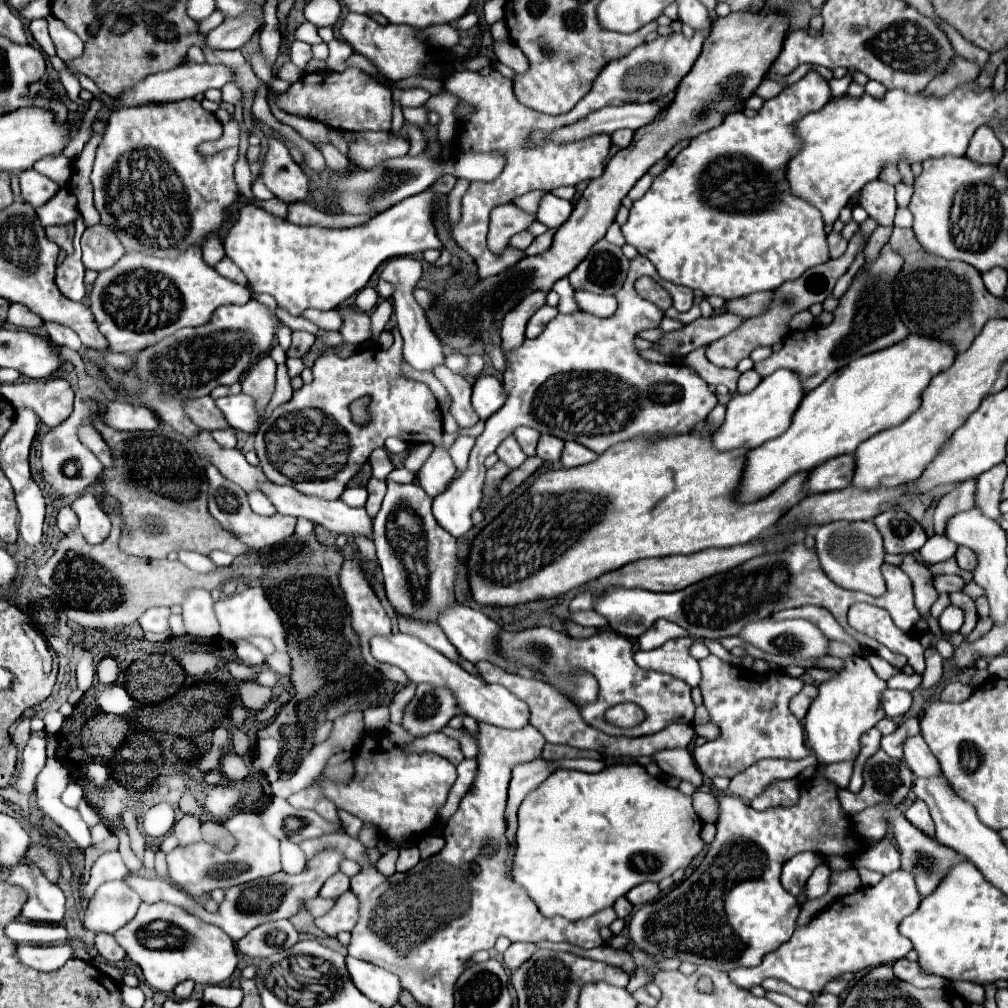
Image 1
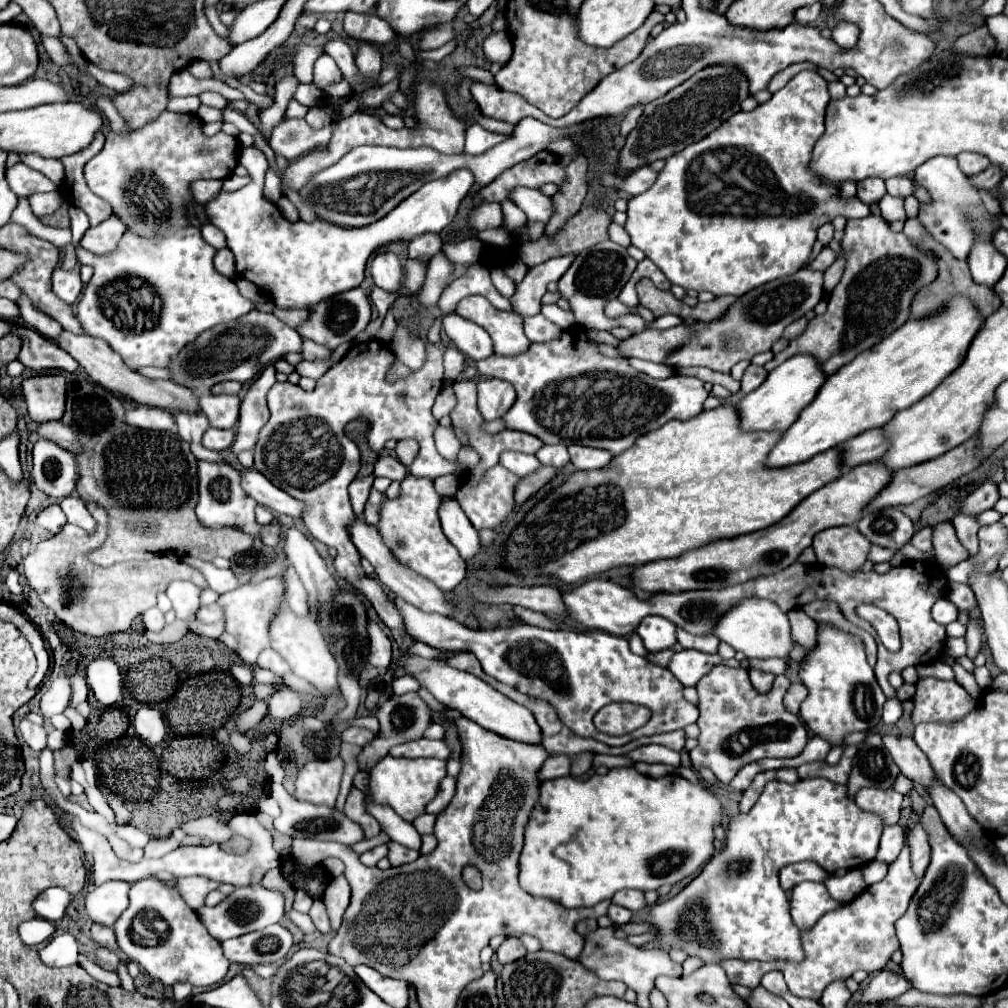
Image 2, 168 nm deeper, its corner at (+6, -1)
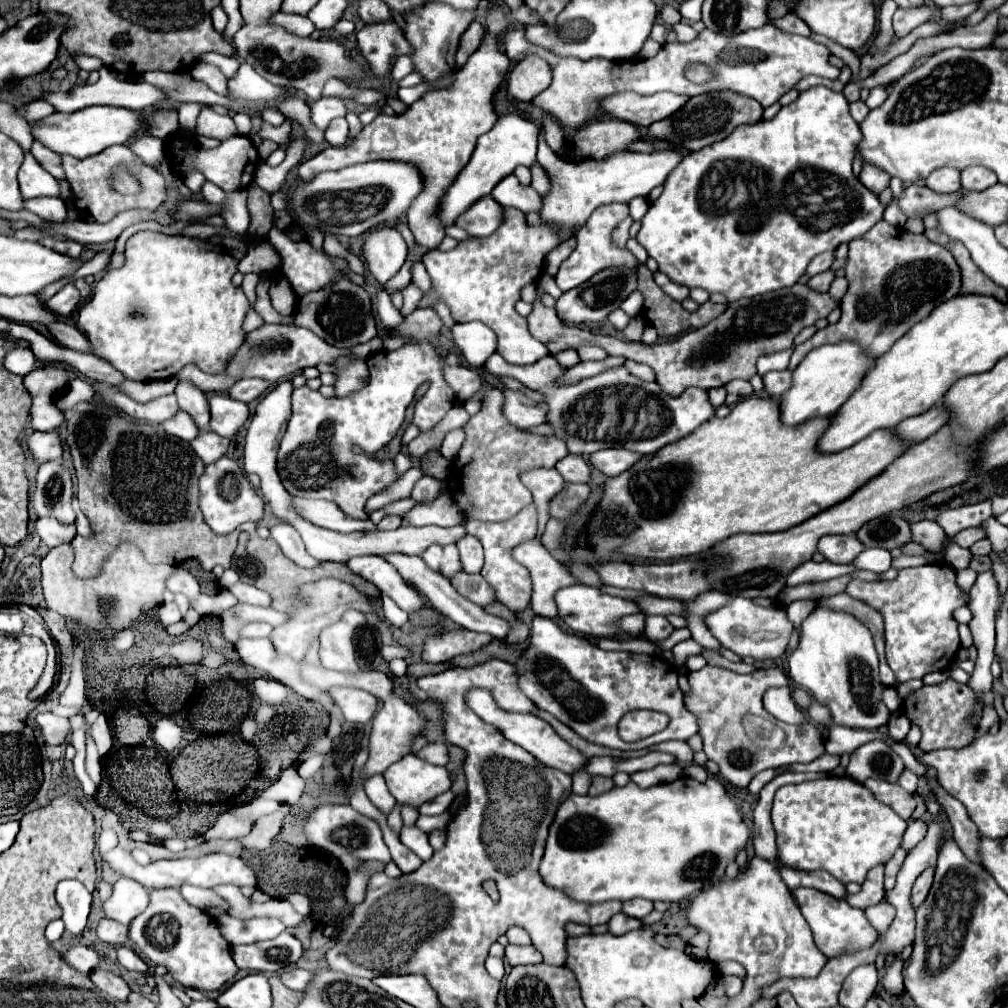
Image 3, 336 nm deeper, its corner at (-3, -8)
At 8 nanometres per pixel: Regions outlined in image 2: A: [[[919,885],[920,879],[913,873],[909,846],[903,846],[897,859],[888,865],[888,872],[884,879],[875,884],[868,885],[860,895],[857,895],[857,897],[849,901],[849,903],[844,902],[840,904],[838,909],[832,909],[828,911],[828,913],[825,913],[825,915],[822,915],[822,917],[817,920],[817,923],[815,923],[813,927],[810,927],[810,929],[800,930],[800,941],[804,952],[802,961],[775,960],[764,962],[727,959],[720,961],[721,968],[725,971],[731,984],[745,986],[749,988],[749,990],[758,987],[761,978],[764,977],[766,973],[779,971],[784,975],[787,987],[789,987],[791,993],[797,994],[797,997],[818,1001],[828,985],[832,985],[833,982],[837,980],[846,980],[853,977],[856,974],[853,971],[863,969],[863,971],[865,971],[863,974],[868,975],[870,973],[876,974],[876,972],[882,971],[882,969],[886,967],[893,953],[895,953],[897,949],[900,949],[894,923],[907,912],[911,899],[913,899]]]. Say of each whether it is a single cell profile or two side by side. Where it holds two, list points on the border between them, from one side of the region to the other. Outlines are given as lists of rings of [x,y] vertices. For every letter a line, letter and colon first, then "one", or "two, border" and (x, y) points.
A: one

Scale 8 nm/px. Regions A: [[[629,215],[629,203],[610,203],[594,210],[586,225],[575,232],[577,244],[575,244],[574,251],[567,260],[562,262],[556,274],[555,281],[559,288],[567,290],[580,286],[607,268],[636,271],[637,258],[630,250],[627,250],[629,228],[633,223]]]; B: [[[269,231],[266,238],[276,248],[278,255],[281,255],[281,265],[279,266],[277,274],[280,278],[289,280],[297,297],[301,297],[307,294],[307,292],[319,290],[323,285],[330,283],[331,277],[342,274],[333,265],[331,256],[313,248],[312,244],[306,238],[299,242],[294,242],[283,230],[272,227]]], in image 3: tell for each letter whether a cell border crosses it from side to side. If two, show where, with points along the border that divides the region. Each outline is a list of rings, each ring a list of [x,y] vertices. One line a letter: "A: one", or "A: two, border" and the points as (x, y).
A: two, border (628, 217), (625, 217), (611, 232), (612, 243), (617, 247), (626, 247)
B: one

